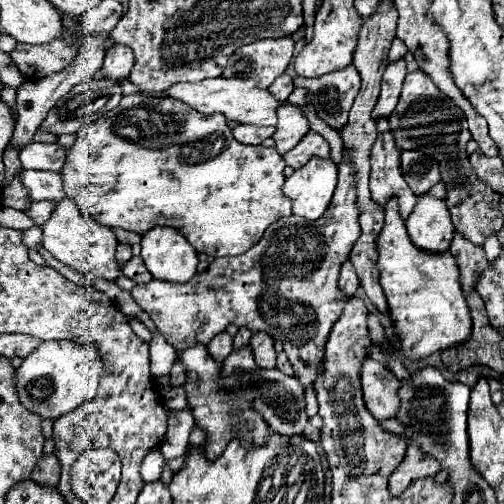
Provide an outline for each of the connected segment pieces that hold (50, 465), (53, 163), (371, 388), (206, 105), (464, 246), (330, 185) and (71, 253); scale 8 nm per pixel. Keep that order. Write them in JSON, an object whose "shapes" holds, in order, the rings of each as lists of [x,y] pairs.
{"shapes":[[[[49,454],[49,456],[43,456],[39,460],[39,464],[35,466],[33,474],[31,474],[31,480],[41,484],[41,486],[57,486],[59,484],[59,460],[55,454]]],[[[29,144],[21,150],[23,168],[31,170],[53,170],[59,172],[65,164],[65,148],[55,144]]],[[[367,358],[361,372],[361,386],[367,410],[379,422],[397,416],[401,404],[397,392],[401,388],[401,382],[393,376],[391,370],[375,362],[373,358]]],[[[209,78],[201,82],[185,82],[175,84],[169,90],[169,96],[175,100],[187,102],[191,108],[195,108],[201,114],[215,114],[223,112],[227,120],[239,122],[239,124],[253,124],[253,126],[275,126],[277,124],[277,108],[285,102],[271,96],[269,90],[261,90],[255,80],[243,80],[243,78]]],[[[463,236],[453,238],[451,250],[453,258],[459,264],[461,270],[461,278],[463,278],[463,292],[465,296],[469,296],[475,290],[475,282],[477,282],[477,274],[481,274],[485,270],[485,266],[489,266],[485,252],[481,250],[481,246],[473,246],[469,240],[465,240]]],[[[311,158],[285,180],[283,194],[293,200],[293,214],[315,222],[327,210],[335,186],[337,166],[331,160]]],[[[63,198],[61,202],[57,202],[55,212],[47,220],[47,224],[43,224],[43,246],[45,246],[45,250],[49,250],[53,254],[53,258],[57,258],[65,266],[85,274],[91,280],[103,278],[103,280],[115,282],[121,276],[121,266],[115,260],[117,238],[115,238],[113,230],[109,226],[103,226],[97,220],[85,216],[83,212],[79,212],[77,204],[69,198]]]]}

